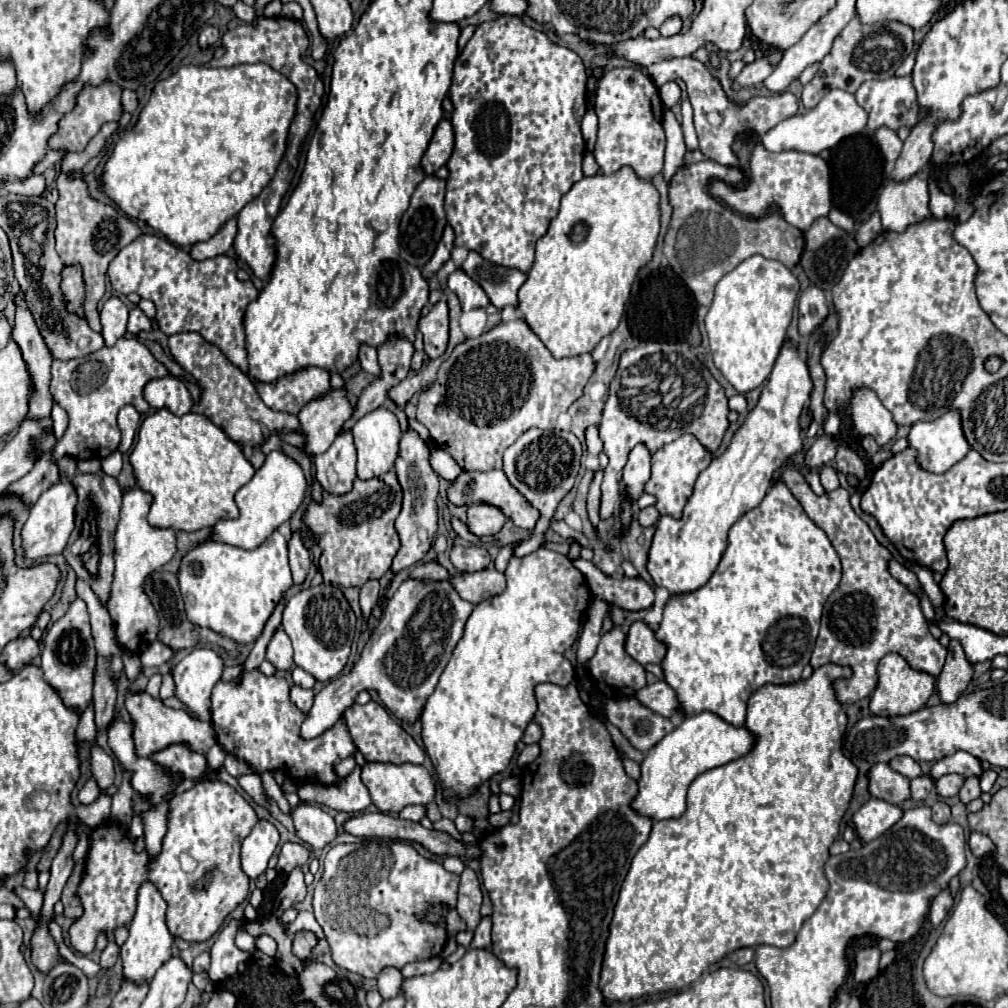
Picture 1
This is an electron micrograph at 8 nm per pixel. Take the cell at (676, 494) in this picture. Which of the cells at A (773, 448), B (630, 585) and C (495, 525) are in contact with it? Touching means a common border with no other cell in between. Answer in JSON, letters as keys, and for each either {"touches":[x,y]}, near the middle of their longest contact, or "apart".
{"A":{"touches":[690,494]},"B":"apart","C":"apart"}

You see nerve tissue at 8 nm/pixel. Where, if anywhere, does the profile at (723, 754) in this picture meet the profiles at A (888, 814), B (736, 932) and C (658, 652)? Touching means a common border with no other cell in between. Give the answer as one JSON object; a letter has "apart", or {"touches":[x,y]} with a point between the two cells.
{"A":"apart","B":{"touches":[706,771]},"C":"apart"}

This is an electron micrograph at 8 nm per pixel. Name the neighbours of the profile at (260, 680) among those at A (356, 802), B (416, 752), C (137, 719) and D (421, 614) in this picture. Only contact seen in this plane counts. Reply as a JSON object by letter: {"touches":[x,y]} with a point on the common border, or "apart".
{"A":{"touches":[322,784]},"B":{"touches":[348,731]},"C":{"touches":[213,730]},"D":{"touches":[317,735]}}

